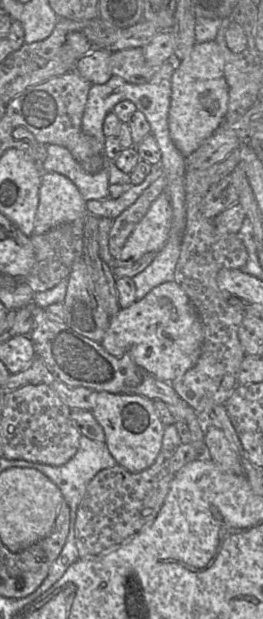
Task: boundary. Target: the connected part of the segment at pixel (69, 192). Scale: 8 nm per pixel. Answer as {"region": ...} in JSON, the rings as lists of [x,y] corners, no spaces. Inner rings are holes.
{"region":[[[42,172],[34,234],[72,223],[86,212],[86,201],[70,179],[55,172]]]}

